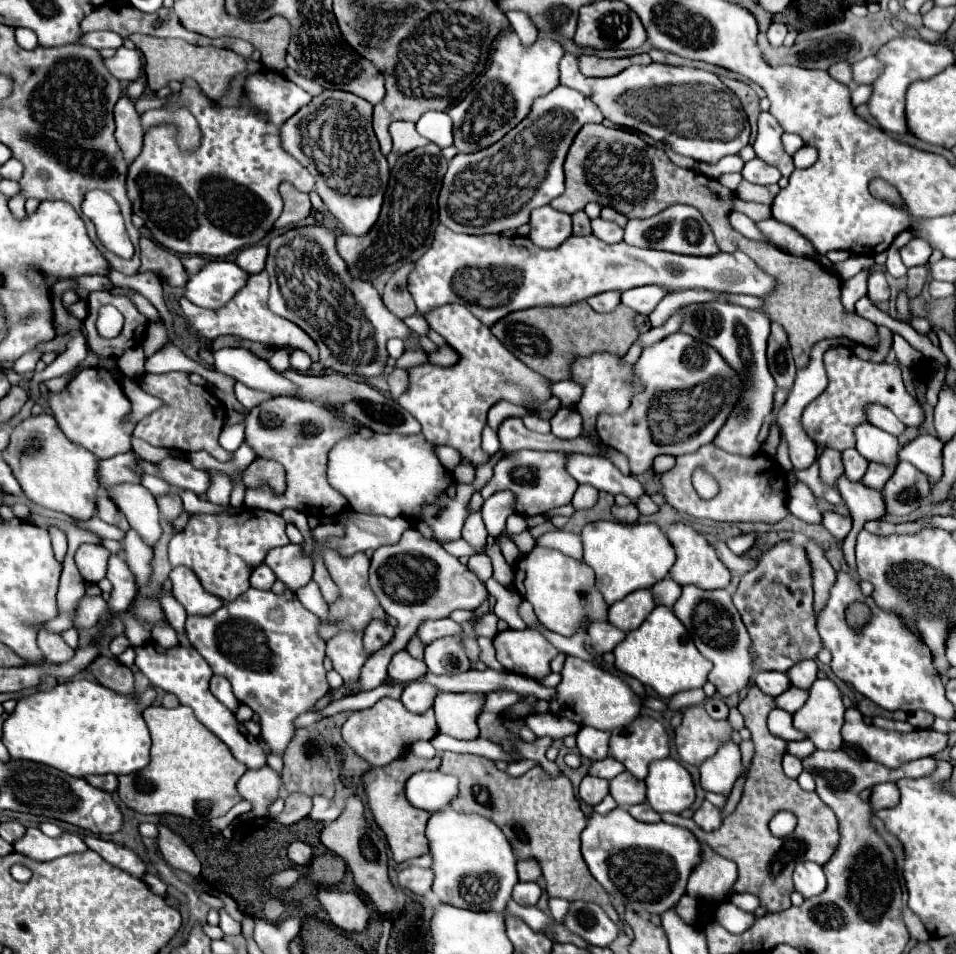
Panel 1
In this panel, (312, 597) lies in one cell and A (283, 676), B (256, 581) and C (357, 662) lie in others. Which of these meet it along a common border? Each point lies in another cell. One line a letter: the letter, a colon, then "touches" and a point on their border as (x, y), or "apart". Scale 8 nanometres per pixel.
A: touches (305, 607)
B: apart
C: apart

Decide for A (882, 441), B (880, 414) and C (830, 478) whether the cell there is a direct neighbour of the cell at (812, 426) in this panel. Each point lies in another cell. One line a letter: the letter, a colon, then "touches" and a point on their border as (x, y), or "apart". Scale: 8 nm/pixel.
A: touches (855, 432)
B: touches (887, 409)
C: touches (831, 448)

